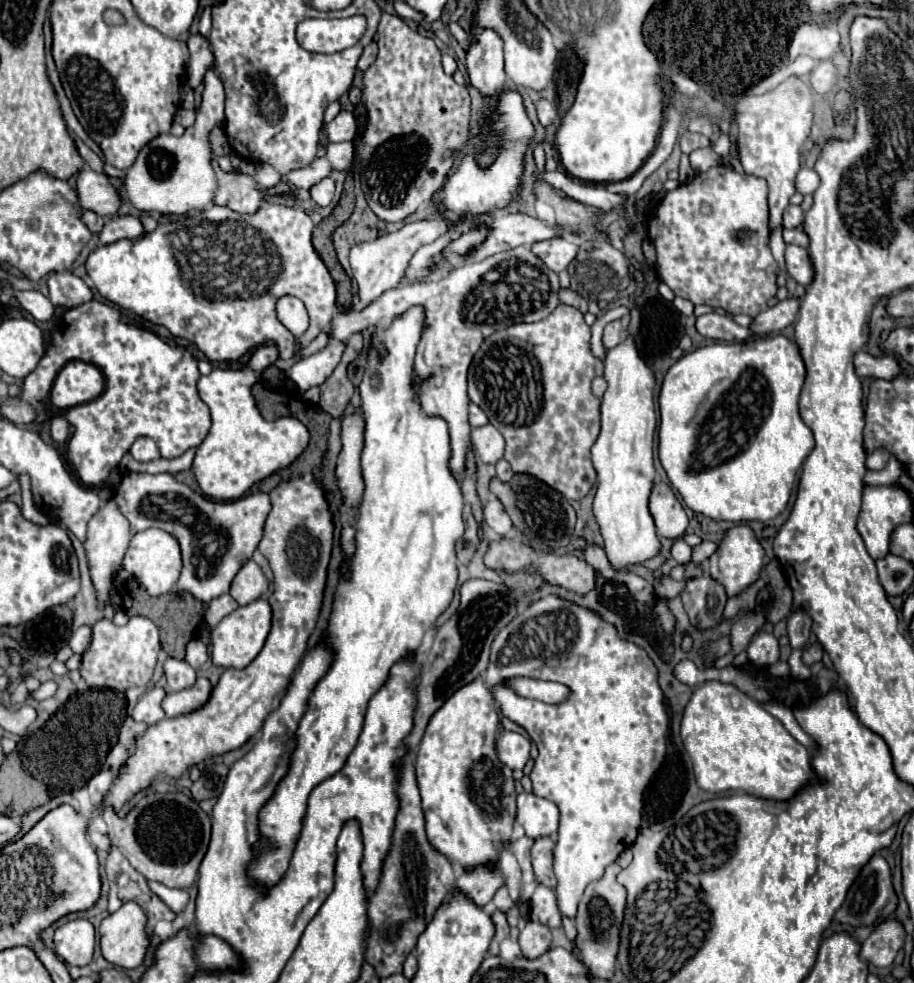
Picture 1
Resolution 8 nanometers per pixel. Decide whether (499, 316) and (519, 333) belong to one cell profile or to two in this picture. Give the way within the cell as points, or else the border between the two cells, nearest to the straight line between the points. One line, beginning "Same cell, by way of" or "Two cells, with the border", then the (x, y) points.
Two cells, with the border (471, 364), (482, 342), (495, 331), (505, 330), (508, 326), (522, 322), (532, 323), (544, 320), (561, 303)

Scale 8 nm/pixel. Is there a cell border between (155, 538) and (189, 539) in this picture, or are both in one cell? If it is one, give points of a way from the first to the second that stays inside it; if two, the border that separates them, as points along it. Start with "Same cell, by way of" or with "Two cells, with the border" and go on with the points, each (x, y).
Two cells, with the border (133, 533), (143, 532), (148, 530), (148, 528), (160, 528), (160, 530), (165, 530), (172, 534), (179, 542), (183, 568), (173, 592)

